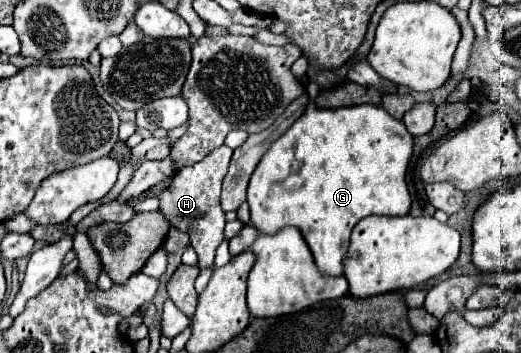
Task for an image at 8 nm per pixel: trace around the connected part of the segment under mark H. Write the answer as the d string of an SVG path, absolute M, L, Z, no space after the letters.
M219 146L217 150L211 150L201 162L193 166L181 168L175 176L171 186L159 194L161 206L159 210L169 218L173 226L179 230L187 230L191 238L191 246L195 248L199 256L199 268L213 266L215 250L223 242L223 228L225 228L225 212L221 210L219 196L221 196L221 182L227 174L227 166L231 162L233 150L229 146Z

